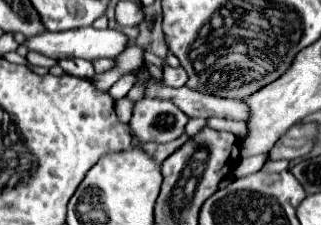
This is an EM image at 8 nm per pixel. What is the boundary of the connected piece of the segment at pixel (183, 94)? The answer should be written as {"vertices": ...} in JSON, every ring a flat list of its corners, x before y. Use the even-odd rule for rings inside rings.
{"vertices":[[144,67,138,69,140,81,148,81,146,97,162,97,172,101,178,109,182,109,188,117,224,117,224,119,236,119,236,121,248,121,250,119,250,107,236,99,220,99,216,95,204,95,198,91,192,91,188,87,170,89,164,83,156,83]]}

